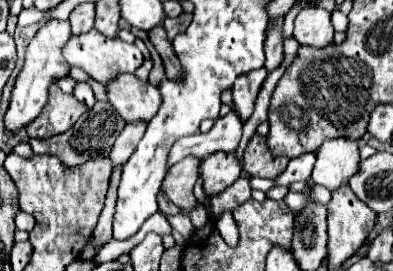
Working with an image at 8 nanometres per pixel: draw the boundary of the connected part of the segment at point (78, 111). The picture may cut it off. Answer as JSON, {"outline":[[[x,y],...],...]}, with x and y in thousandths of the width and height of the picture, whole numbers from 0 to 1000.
{"outline":[[[148,317],[132,325],[127,369],[92,443],[66,465],[76,509],[132,509],[168,487],[219,413],[219,391],[183,347],[163,347]]]}

